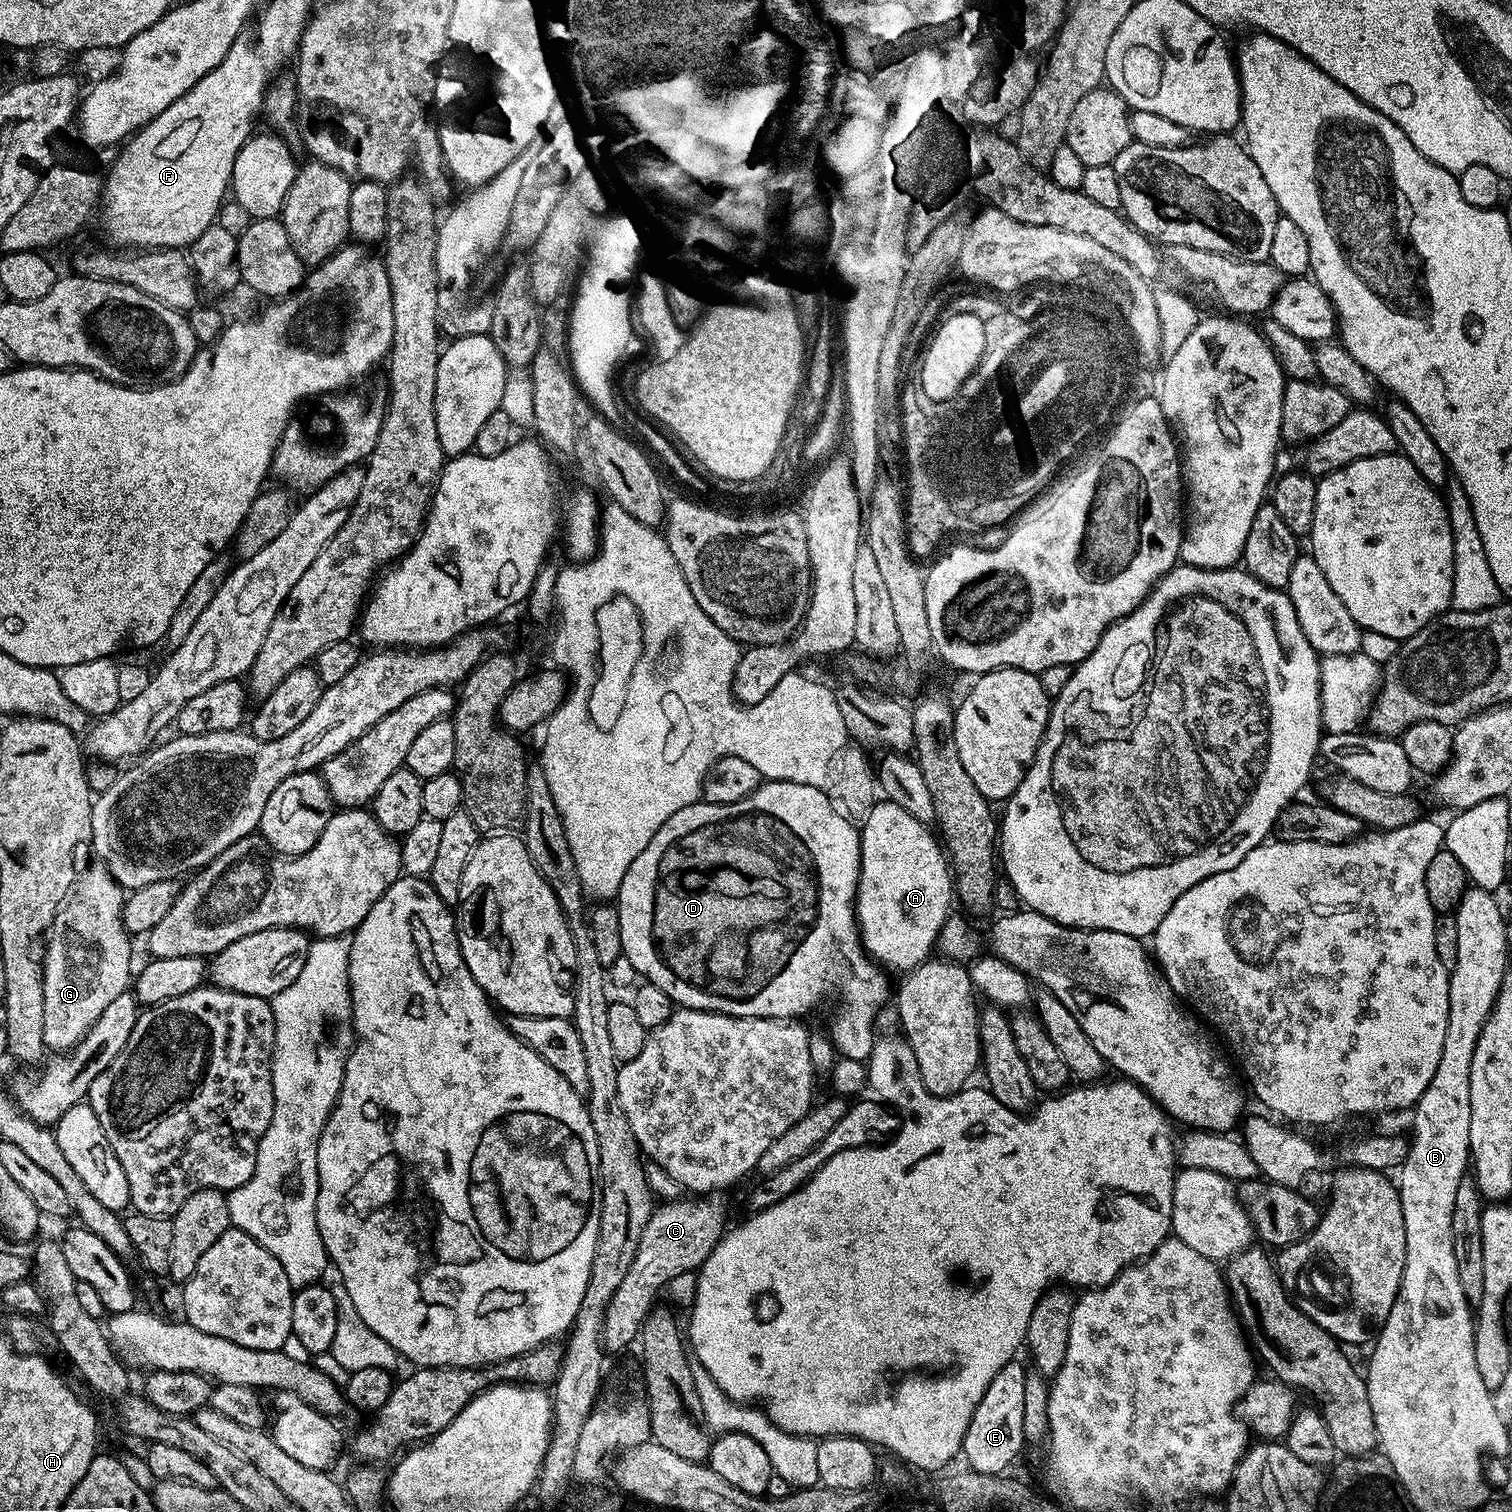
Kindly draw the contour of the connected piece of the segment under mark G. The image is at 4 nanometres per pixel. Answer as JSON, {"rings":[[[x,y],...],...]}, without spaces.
{"rings":[[[103,863],[81,875],[68,896],[54,914],[52,925],[46,933],[44,945],[44,1047],[52,1050],[72,1050],[99,1020],[99,1015],[110,1002],[129,987],[132,968],[132,944],[130,934],[124,929],[125,889],[121,881],[108,873]]]}

